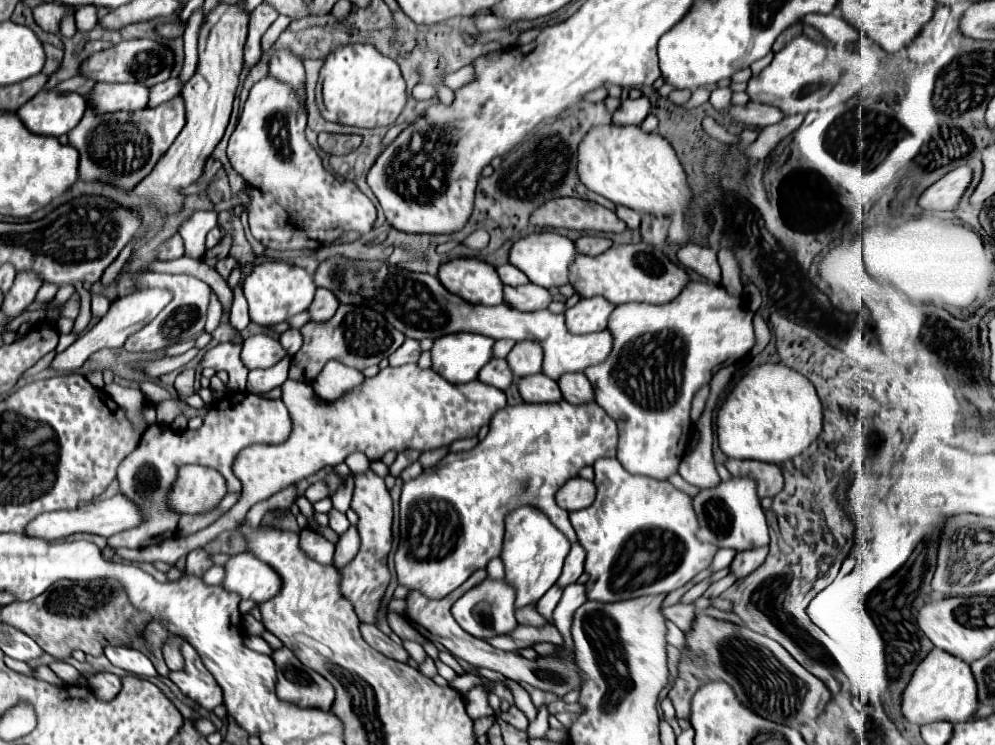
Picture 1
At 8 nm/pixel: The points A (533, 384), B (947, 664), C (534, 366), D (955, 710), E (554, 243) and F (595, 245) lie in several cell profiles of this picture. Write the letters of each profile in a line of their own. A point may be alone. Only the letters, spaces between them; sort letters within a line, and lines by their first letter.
A
B D
C
E
F

